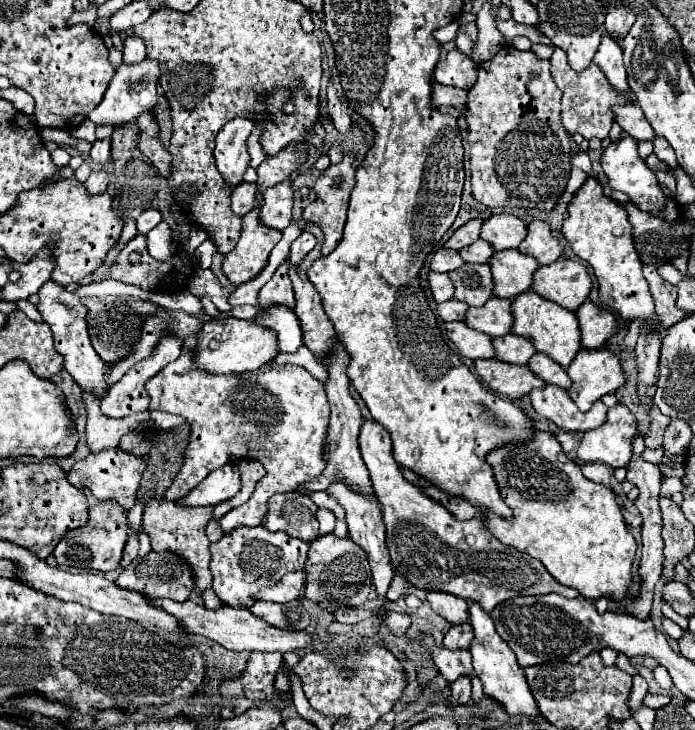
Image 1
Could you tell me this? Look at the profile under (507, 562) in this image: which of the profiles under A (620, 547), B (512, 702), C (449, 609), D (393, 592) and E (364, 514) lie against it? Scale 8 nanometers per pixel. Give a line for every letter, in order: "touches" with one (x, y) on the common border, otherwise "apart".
A: touches (529, 555)
B: touches (480, 606)
C: touches (448, 593)
D: touches (405, 577)
E: touches (385, 534)

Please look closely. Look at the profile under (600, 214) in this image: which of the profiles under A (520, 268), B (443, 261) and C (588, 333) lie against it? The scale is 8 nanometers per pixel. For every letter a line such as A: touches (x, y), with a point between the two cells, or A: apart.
A: apart
B: apart
C: touches (611, 311)

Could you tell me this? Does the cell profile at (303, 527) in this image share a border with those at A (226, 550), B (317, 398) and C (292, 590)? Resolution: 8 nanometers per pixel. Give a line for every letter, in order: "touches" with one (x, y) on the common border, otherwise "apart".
A: touches (286, 532)
B: touches (268, 501)
C: apart

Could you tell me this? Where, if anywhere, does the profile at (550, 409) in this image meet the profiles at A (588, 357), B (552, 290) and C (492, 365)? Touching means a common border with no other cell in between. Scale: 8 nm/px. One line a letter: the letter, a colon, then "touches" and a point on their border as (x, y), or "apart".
A: touches (576, 405)
B: apart
C: touches (537, 388)

